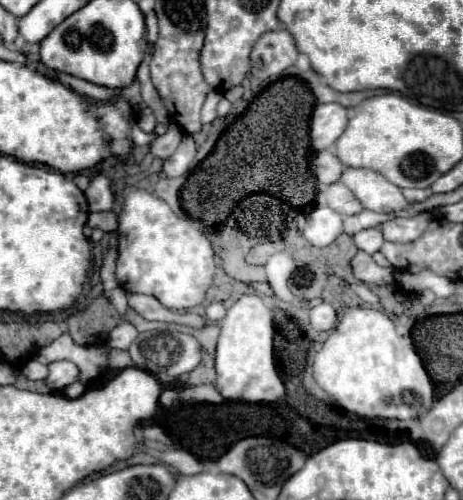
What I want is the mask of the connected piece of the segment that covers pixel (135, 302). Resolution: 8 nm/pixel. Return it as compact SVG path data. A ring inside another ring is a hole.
M126 292L126 298L128 298L128 306L138 310L138 314L144 316L146 320L160 320L160 322L172 322L172 324L184 324L184 326L190 326L190 320L192 320L192 326L202 326L200 316L190 316L190 312L184 312L184 314L172 312L164 308L154 296Z

